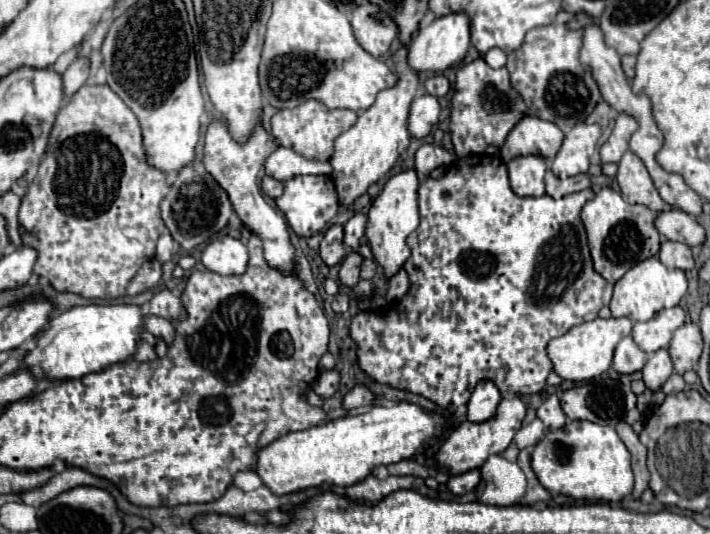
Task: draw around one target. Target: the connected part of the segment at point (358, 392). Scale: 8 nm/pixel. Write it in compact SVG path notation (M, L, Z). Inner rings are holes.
M355 385L355 387L345 395L345 399L343 399L343 409L353 411L353 409L357 409L357 407L373 405L375 401L377 401L377 397L375 397L375 393L373 393L369 387L365 387L365 385Z

